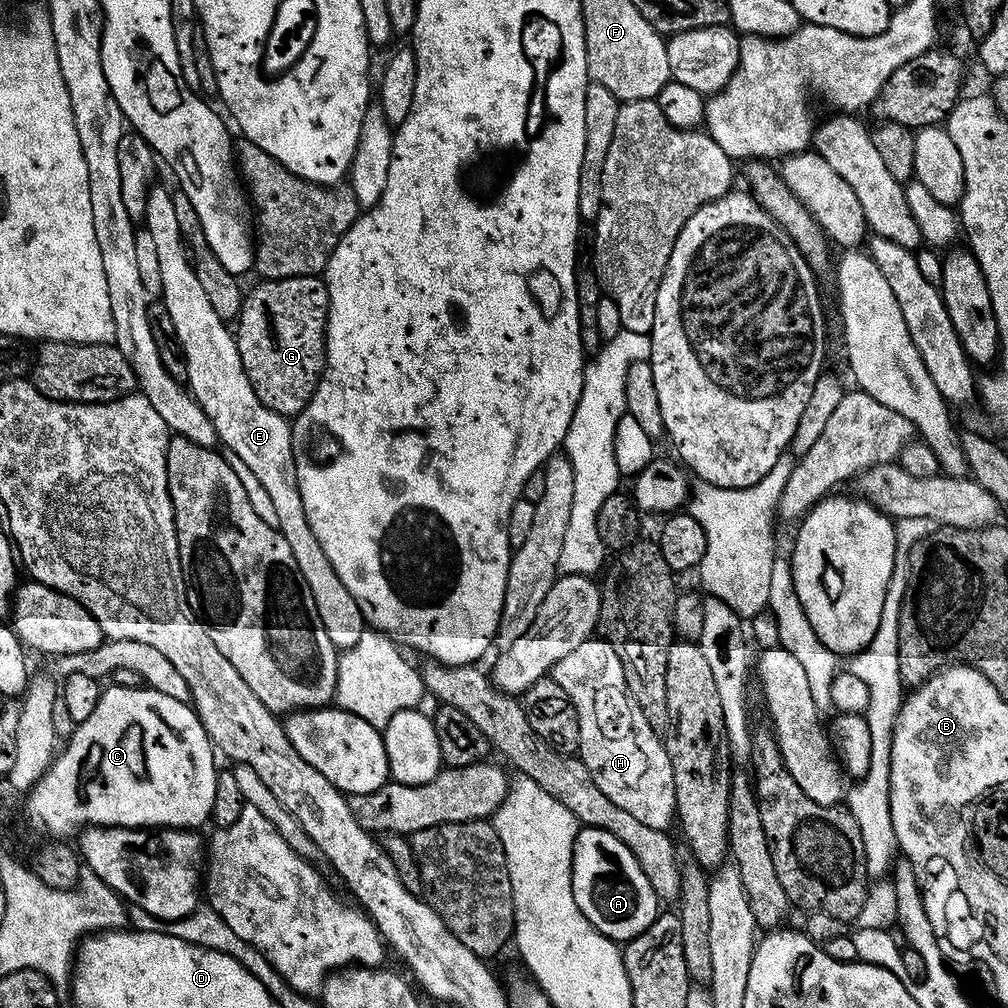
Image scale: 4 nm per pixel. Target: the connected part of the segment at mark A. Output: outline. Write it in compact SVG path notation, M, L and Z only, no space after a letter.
M581 827L578 846L572 851L572 893L590 926L621 946L646 934L662 915L662 901L634 854L606 830Z

